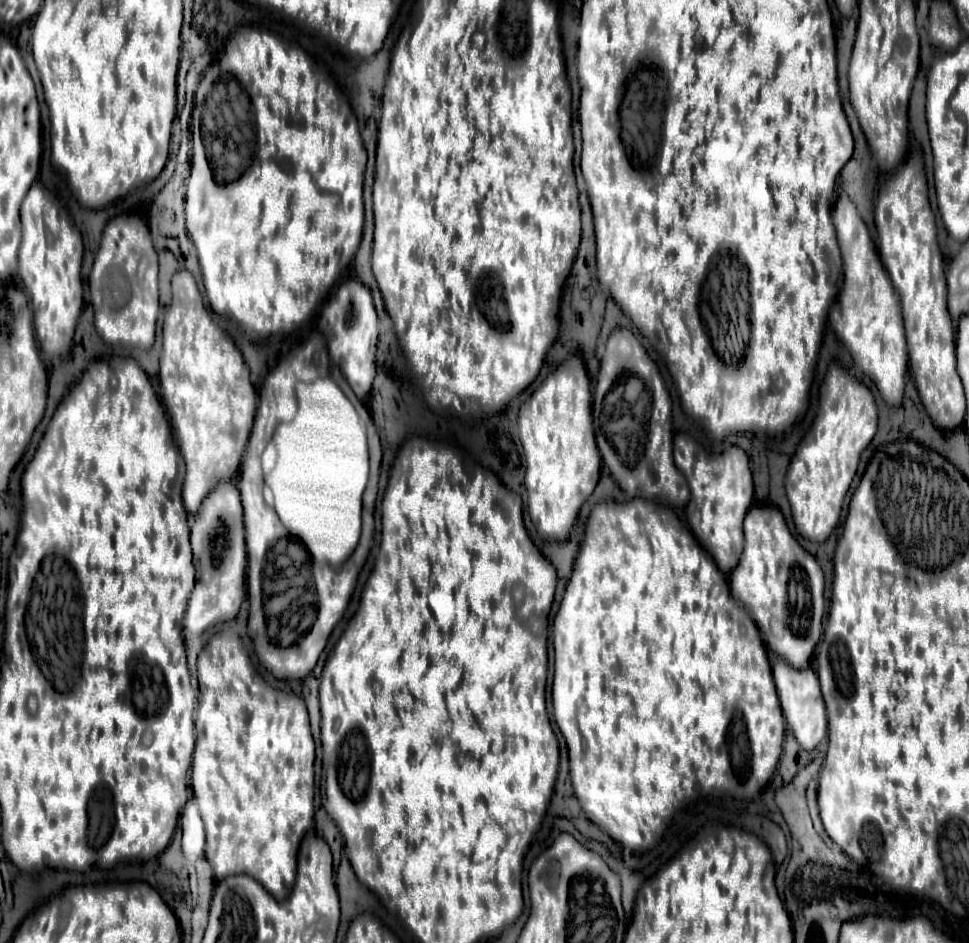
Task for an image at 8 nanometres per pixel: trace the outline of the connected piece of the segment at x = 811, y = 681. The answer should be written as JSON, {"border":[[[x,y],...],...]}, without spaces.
{"border":[[[773,658],[773,680],[775,680],[775,686],[777,686],[779,702],[781,702],[785,718],[787,718],[789,730],[795,734],[801,748],[813,750],[827,734],[825,702],[823,702],[819,680],[817,680],[815,672],[811,668],[791,670],[791,666],[787,666],[787,662],[779,662],[779,658]]]}

